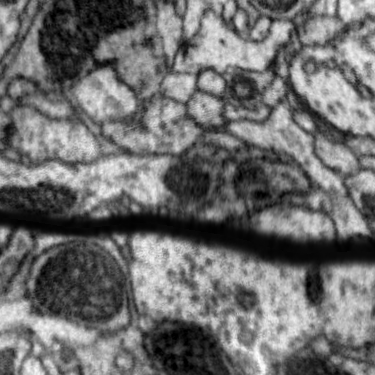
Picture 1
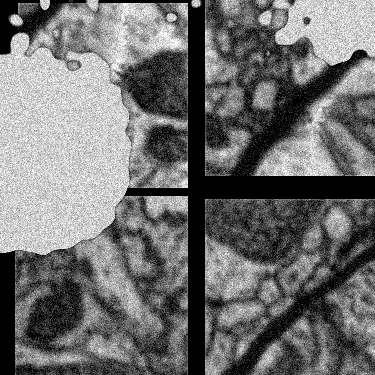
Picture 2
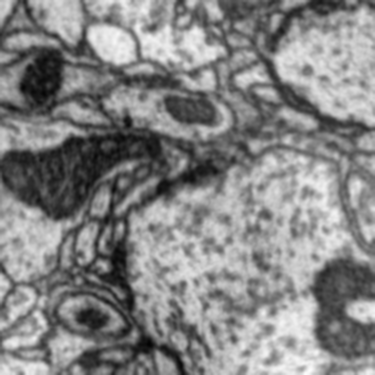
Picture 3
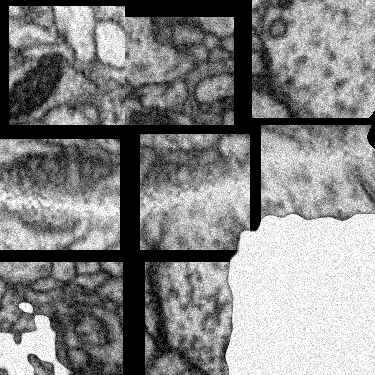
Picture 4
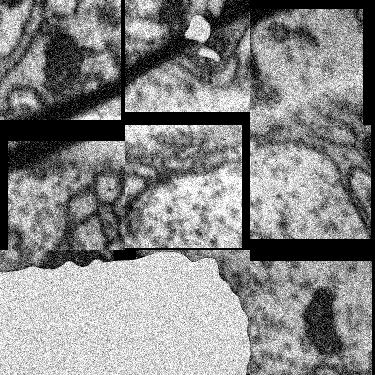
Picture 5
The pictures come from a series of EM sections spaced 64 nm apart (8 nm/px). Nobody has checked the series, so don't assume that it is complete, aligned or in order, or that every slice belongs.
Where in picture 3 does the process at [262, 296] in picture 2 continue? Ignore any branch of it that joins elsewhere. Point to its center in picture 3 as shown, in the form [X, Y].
[67, 251]

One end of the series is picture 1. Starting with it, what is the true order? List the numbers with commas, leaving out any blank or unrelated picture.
1, 5, 3, 4, 2

